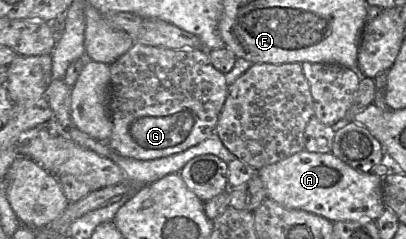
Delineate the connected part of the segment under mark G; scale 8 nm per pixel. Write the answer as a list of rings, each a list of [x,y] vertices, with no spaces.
[[[138,42],[110,65],[110,88],[113,130],[107,144],[123,157],[143,161],[180,153],[206,140],[216,132],[228,93],[225,74],[211,64],[205,49],[169,49]]]

